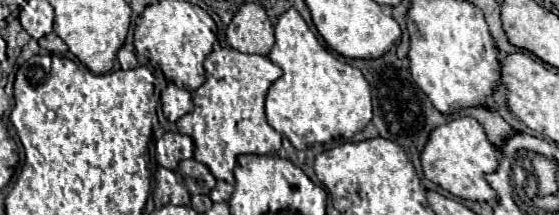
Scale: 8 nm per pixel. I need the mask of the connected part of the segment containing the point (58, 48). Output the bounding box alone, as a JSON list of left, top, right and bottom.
[39,32,67,54]

